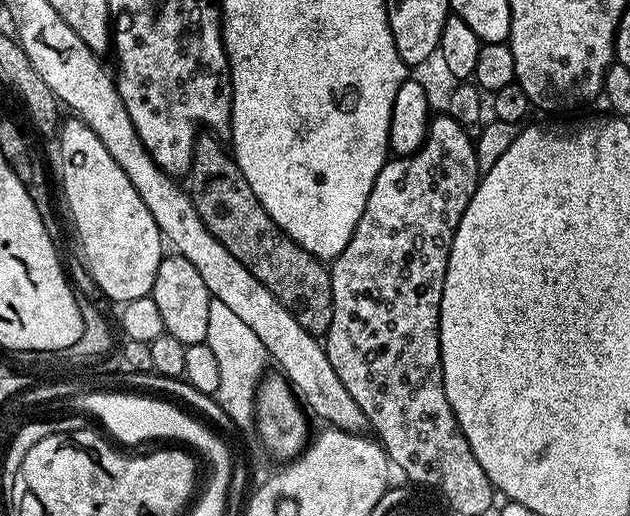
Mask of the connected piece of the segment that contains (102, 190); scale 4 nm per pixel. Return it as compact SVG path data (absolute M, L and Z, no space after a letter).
M79 119L65 120L58 130L60 137L60 181L64 184L64 193L68 196L68 209L72 212L72 221L76 224L76 233L80 236L80 245L84 248L84 261L96 280L96 285L112 301L123 303L151 294L154 275L162 256L162 238L160 228L154 223L154 215L146 211L146 203L134 191L126 171L114 163L110 151L102 147L102 139L86 127Z

